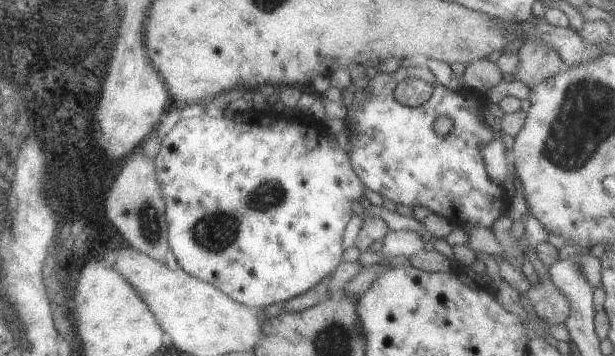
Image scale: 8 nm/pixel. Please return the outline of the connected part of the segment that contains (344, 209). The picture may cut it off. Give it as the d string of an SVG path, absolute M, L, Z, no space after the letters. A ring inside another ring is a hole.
M248 110L244 113L225 112L220 118L210 117L207 113L181 118L161 141L154 164L165 203L168 244L171 252L175 254L179 266L187 274L211 283L235 302L262 310L271 304L284 303L290 298L303 294L325 277L329 277L343 260L343 232L347 222L355 214L351 206L353 206L353 202L360 202L365 186L355 174L348 154L341 150L336 142L335 144L329 142L328 136L329 132L327 132L324 120L319 121L309 115L304 115L296 120L287 120L283 115L269 113L254 115L253 111Z

